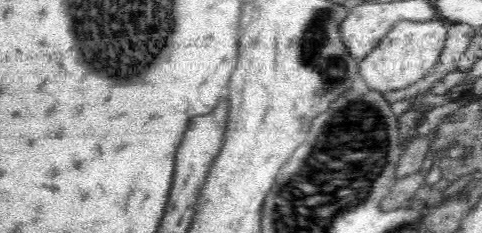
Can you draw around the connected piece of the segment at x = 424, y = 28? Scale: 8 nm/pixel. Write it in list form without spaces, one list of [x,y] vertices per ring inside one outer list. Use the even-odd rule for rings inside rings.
[[[445,19],[399,22],[364,59],[359,60],[359,73],[369,87],[381,92],[405,88],[424,79],[439,61],[451,24]]]

